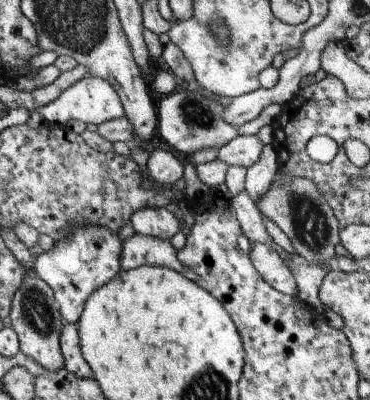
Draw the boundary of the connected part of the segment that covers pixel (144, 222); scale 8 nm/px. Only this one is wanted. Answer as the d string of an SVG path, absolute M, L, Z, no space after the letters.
M147 207L135 211L130 218L135 233L154 236L159 239L170 239L177 234L183 224L165 207Z

